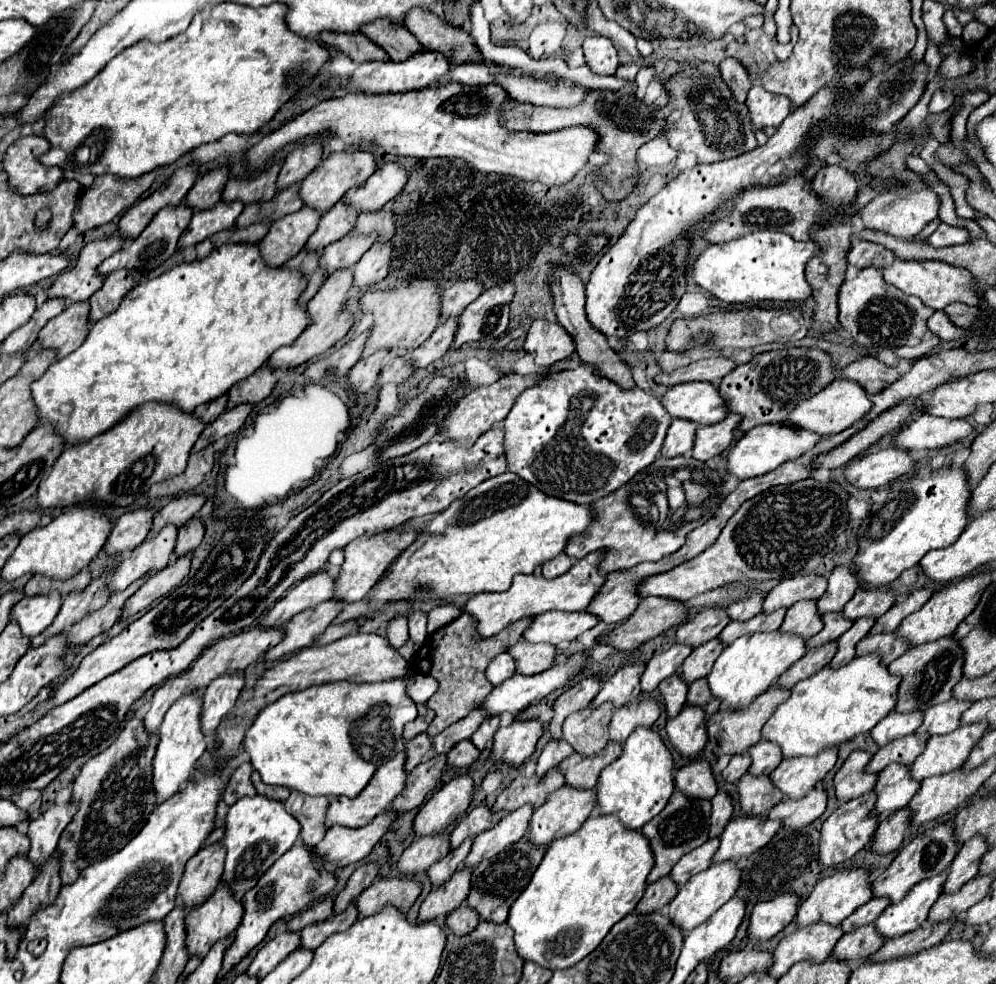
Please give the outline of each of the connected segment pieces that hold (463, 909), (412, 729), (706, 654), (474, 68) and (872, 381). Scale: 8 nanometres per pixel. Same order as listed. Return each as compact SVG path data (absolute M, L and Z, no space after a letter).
M459 906L453 914L447 916L447 930L451 930L455 936L465 936L479 924L477 912L469 910L467 906Z
M419 704L417 708L419 708L417 720L413 720L413 722L409 722L409 724L405 726L405 740L413 740L417 734L425 732L425 730L429 728L431 720L433 720L433 714L435 714L435 712L433 712L431 708L427 708L425 704Z
M711 640L709 644L701 644L697 646L681 664L681 672L679 678L685 680L685 684L693 684L695 680L707 678L707 674L711 672L717 656L721 654L723 644L719 640Z
M465 64L457 70L453 70L449 74L451 80L461 82L461 84L475 84L475 86L483 86L483 84L491 84L495 70L489 64Z
M863 356L861 360L849 364L841 370L841 378L857 380L869 394L881 392L891 382L899 378L899 372L883 362L879 362L875 356Z

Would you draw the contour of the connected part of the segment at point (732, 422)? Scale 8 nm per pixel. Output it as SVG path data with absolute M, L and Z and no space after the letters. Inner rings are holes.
M731 412L723 422L717 422L713 426L699 426L695 436L693 458L707 462L709 458L723 454L731 446L739 422L741 422L741 416Z

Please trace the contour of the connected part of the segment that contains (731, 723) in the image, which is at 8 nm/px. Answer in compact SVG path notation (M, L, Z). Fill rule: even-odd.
M771 686L749 708L745 708L741 712L729 712L727 708L721 708L717 714L713 714L707 720L707 736L709 736L709 744L713 746L715 756L723 756L723 754L735 756L735 754L747 752L747 748L755 746L761 740L761 728L763 728L765 720L769 720L769 716L775 712L775 708L779 704L783 704L787 698L789 698L789 690Z

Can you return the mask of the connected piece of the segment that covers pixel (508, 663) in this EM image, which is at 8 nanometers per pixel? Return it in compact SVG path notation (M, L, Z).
M503 652L503 654L499 654L499 656L495 656L491 660L491 664L487 666L485 674L487 674L487 680L493 686L497 686L497 684L503 684L503 680L507 680L509 676L515 676L517 668L515 668L513 658L507 652Z

